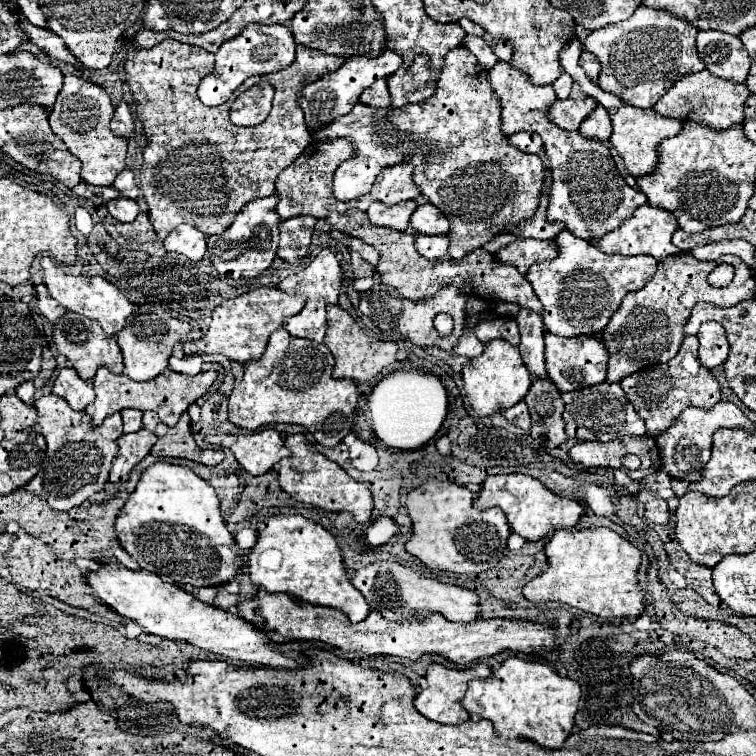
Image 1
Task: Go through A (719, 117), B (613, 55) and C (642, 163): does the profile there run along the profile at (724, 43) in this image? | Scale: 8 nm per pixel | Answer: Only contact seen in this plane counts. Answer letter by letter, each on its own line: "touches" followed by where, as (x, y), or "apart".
A: touches (723, 78)
B: touches (697, 52)
C: apart

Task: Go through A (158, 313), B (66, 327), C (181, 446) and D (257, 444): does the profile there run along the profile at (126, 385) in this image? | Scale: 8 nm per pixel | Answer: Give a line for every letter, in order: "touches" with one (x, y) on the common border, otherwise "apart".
A: touches (146, 380)
B: touches (108, 369)
C: touches (178, 420)
D: apart

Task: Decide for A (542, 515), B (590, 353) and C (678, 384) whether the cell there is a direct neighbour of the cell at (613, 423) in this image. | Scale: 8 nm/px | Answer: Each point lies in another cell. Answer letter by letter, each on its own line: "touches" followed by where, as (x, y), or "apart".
A: apart
B: touches (583, 387)
C: touches (634, 407)

